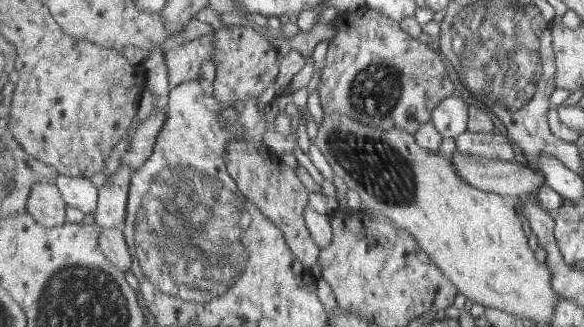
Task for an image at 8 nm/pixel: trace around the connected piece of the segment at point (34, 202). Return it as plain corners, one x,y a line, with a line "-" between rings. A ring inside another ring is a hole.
49,181
32,186
27,207
28,213
45,227
54,228
66,223
66,203
62,201
58,187

